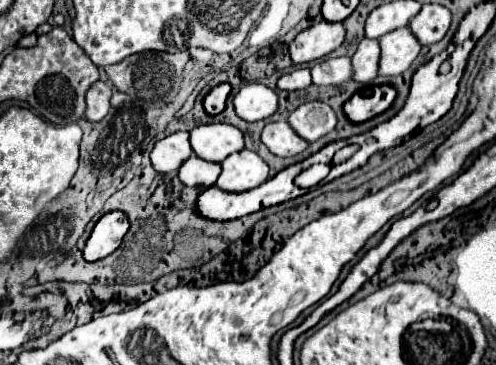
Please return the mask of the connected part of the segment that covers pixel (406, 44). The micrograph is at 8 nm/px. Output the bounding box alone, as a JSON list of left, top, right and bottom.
[379,27,421,75]

